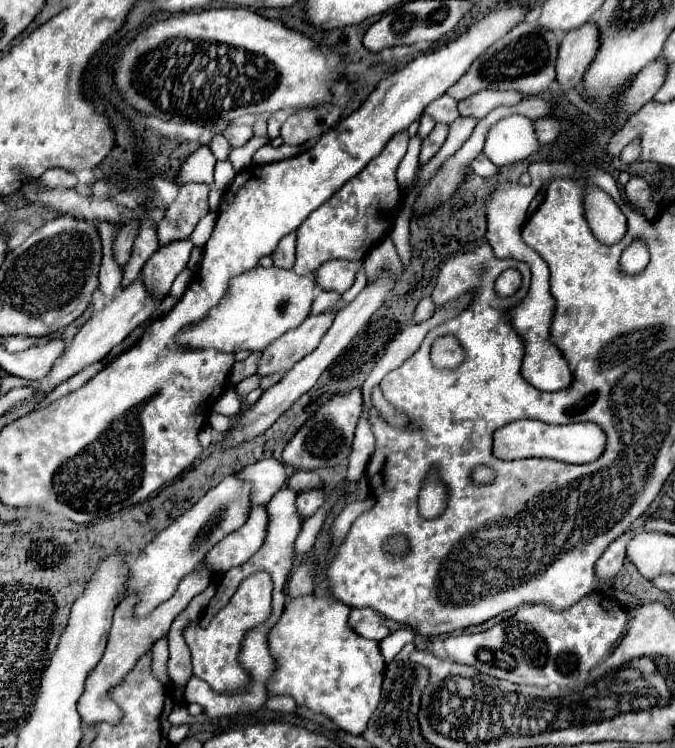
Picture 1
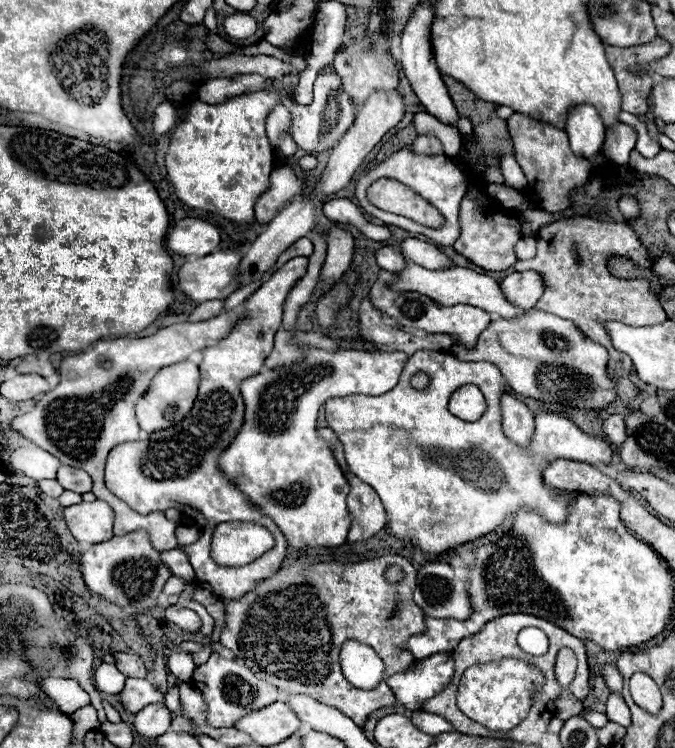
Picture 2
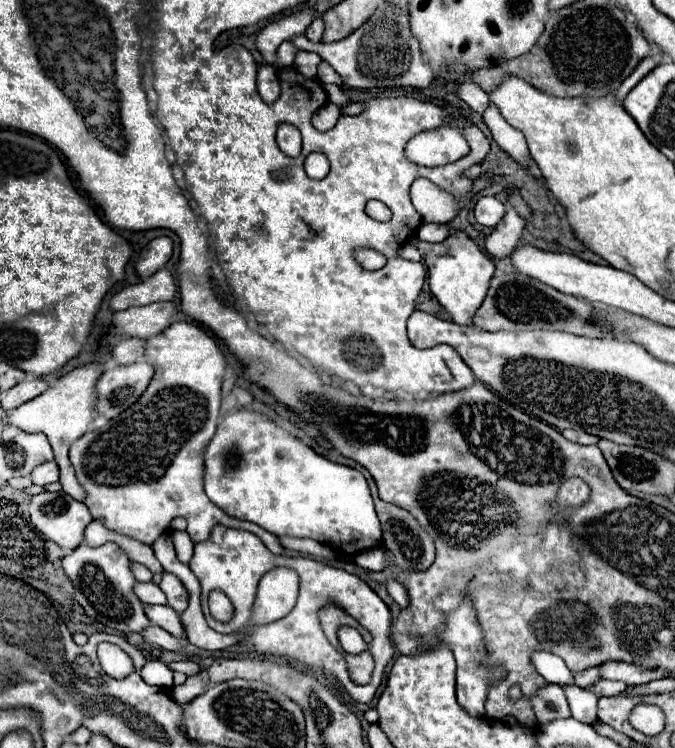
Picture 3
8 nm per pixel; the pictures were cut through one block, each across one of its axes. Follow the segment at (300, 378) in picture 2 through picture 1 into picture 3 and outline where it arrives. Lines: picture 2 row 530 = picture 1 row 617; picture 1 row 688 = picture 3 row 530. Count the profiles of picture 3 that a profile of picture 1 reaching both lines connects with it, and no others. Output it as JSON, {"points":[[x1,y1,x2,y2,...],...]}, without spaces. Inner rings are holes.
{"points":[[238,410,222,416,204,462,206,494,232,518,254,522,276,536,312,538,344,554,378,548,382,542,366,478,314,454,262,414]]}

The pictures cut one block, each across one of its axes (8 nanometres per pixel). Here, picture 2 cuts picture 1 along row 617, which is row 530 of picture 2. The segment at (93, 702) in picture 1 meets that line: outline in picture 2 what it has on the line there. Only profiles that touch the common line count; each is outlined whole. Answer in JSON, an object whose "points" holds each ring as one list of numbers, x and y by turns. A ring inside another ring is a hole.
{"points":[[238,310,224,312,216,318,202,322,172,324,146,338,118,338,112,342,98,342,90,352,68,356,60,364,60,384,54,390,50,390,42,400,38,400,32,412,14,418,12,428,28,440,32,440,34,444,38,444,40,448,60,458,62,464,82,468,92,476,92,492,98,500,108,502,116,512,116,536,146,530,156,550,172,550,178,546,178,522,168,520,164,512,152,512,146,516,138,514,124,500,116,498,104,484,106,456,114,446,124,442,136,442,140,438,140,426,136,422,134,408,140,396,148,392,156,372,160,372,160,368,184,362,192,354,192,342,196,352,226,338,240,320,242,316]]}

